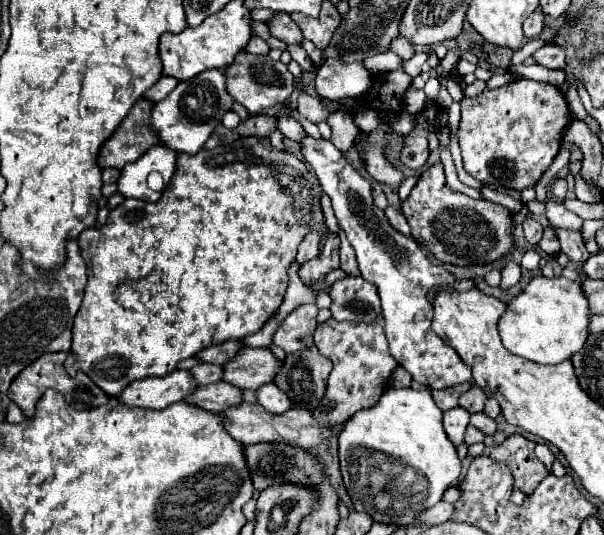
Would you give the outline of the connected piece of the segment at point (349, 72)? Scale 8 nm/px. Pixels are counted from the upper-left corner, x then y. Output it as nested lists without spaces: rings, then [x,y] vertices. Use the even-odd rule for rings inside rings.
[[[326,58],[326,62],[318,68],[316,76],[316,92],[322,98],[340,100],[340,98],[362,98],[370,92],[372,76],[362,66],[362,62],[344,64],[334,58]]]

